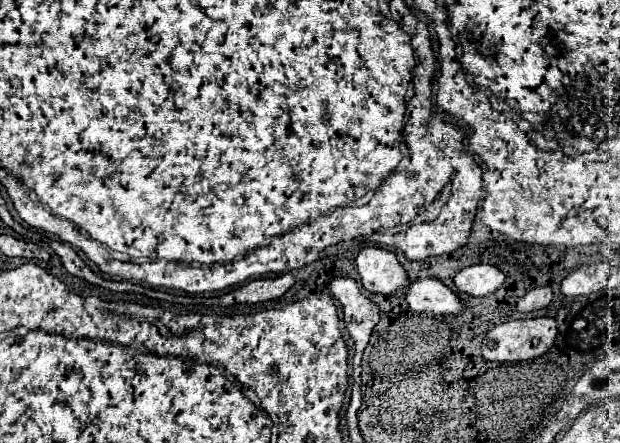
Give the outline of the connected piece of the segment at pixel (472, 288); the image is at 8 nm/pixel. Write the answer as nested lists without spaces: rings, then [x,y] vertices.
[[[471,265],[455,275],[455,287],[471,297],[487,297],[503,285],[503,273],[495,265]]]

